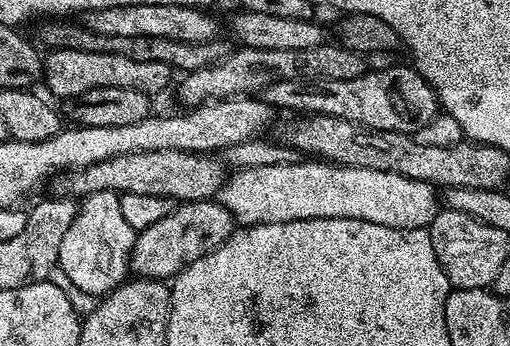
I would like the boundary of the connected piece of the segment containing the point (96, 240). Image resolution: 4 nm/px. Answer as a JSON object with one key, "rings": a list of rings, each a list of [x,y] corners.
{"rings":[[[94,192],[83,198],[60,245],[57,264],[76,287],[97,297],[118,288],[127,278],[130,253],[138,234],[125,222],[119,199],[114,192]]]}

